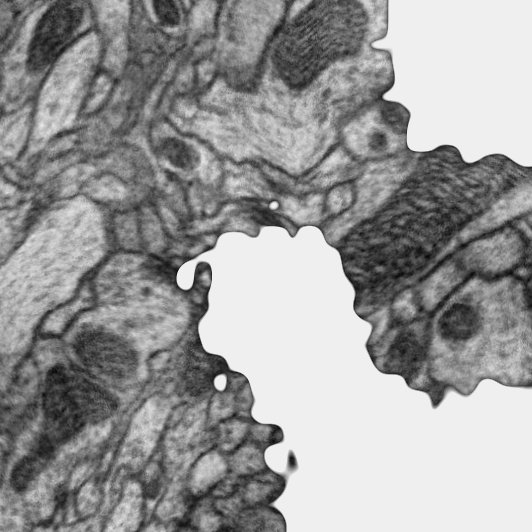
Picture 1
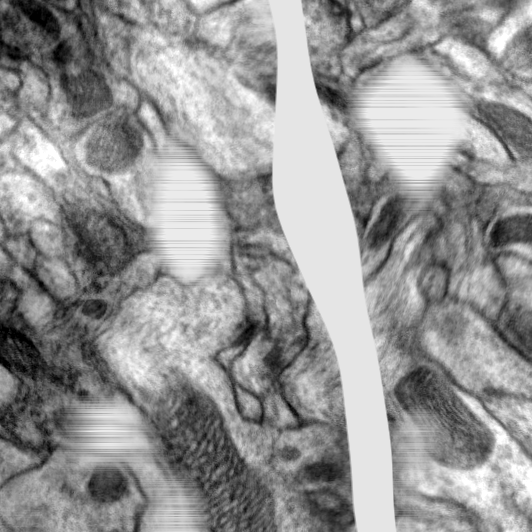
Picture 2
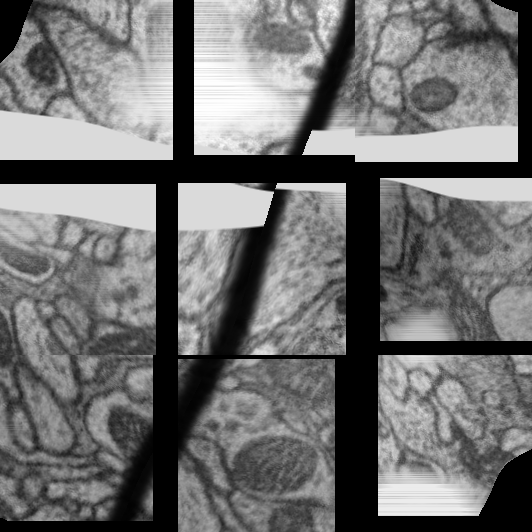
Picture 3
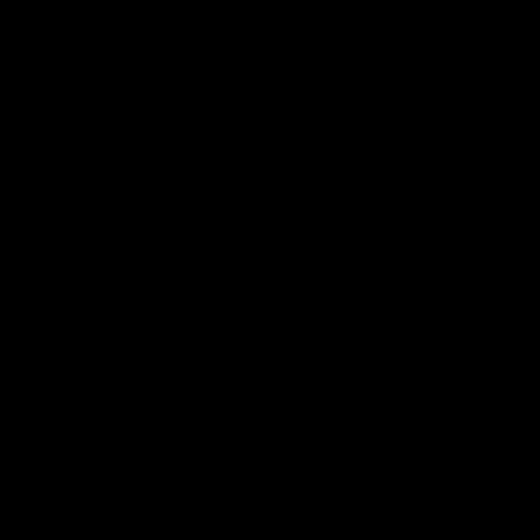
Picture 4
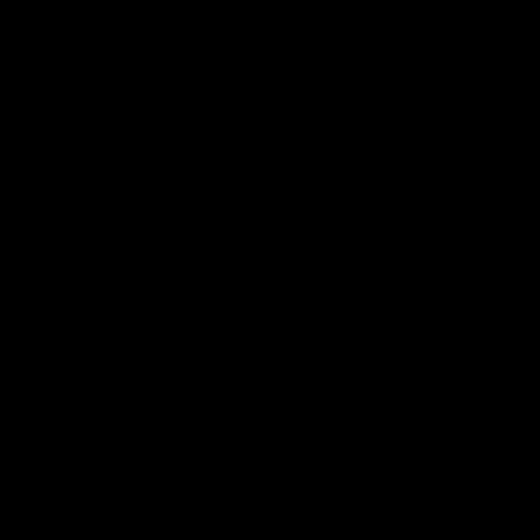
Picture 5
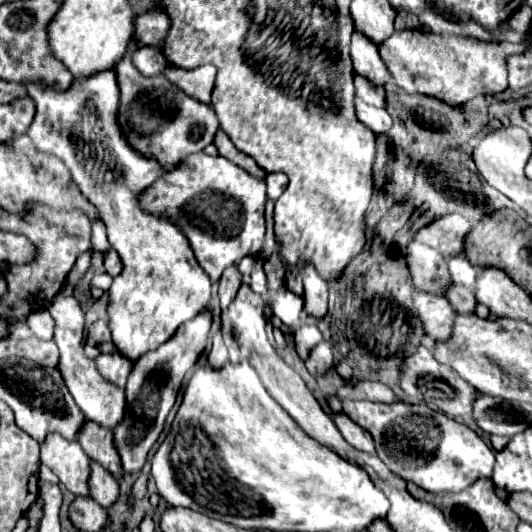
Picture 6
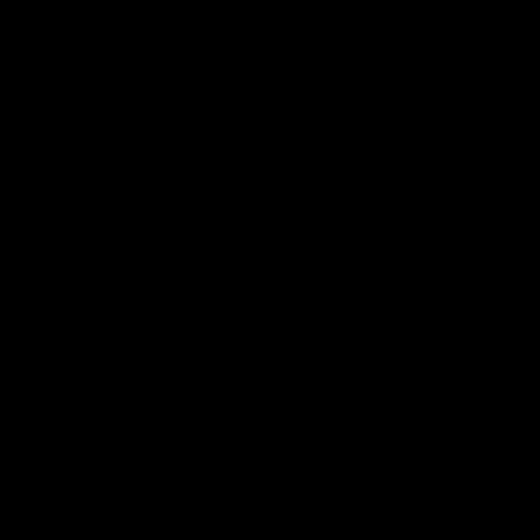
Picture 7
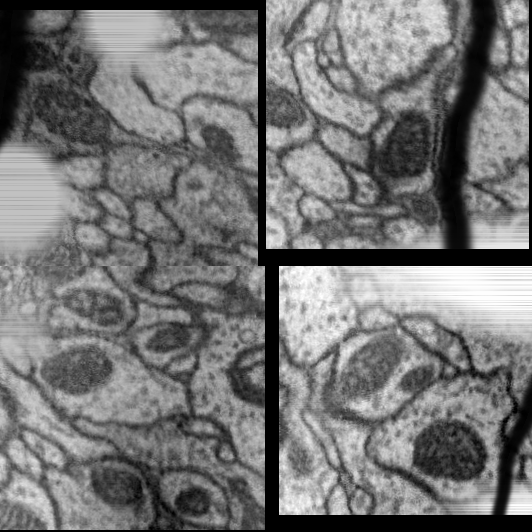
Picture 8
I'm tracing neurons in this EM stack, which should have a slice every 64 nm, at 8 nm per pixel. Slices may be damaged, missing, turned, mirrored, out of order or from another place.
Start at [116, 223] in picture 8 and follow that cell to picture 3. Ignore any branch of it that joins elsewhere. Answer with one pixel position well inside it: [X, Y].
[421, 383]

